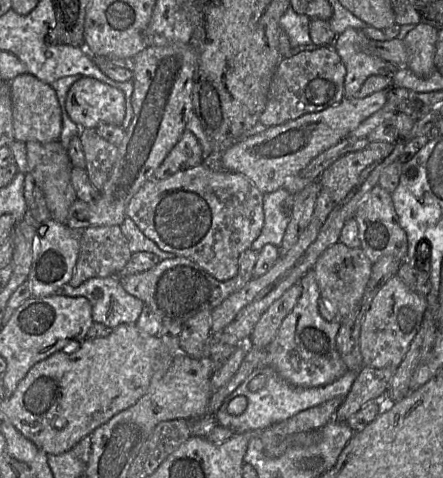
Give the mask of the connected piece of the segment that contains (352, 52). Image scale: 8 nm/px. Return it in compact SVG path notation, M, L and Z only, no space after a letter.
M347 28L334 39L332 44L345 67L343 99L355 97L363 82L371 76L392 77L397 67L367 53L371 40L362 30Z

